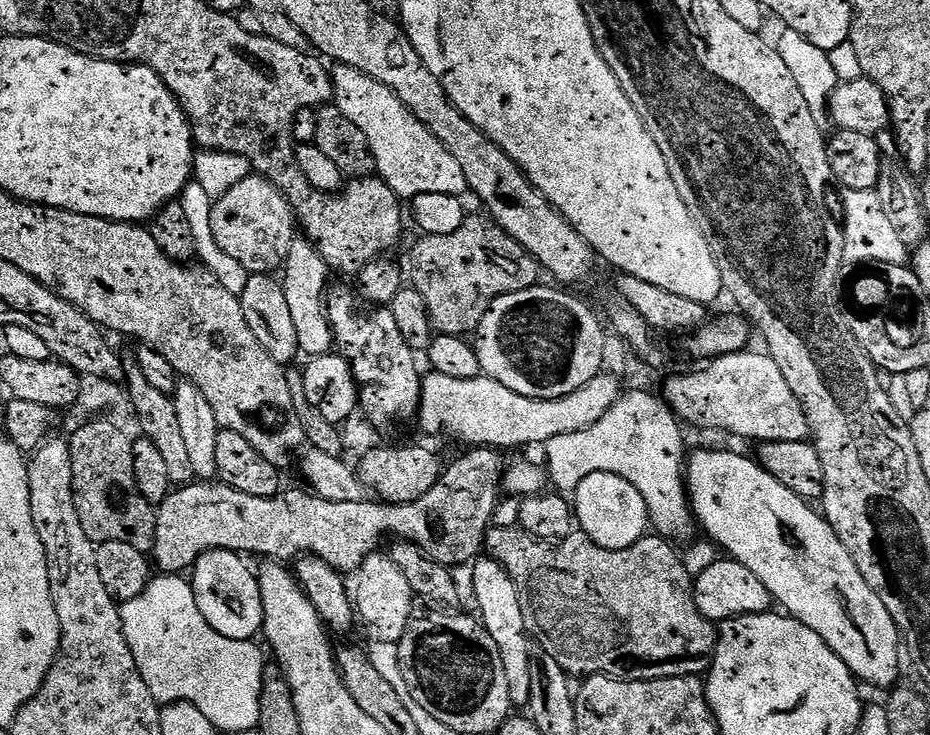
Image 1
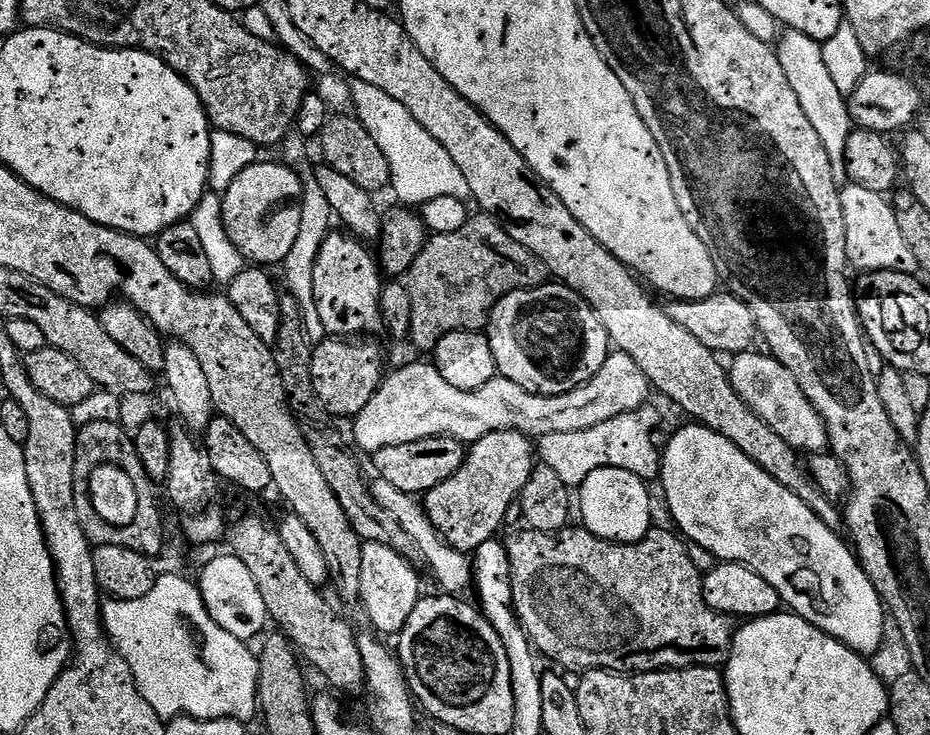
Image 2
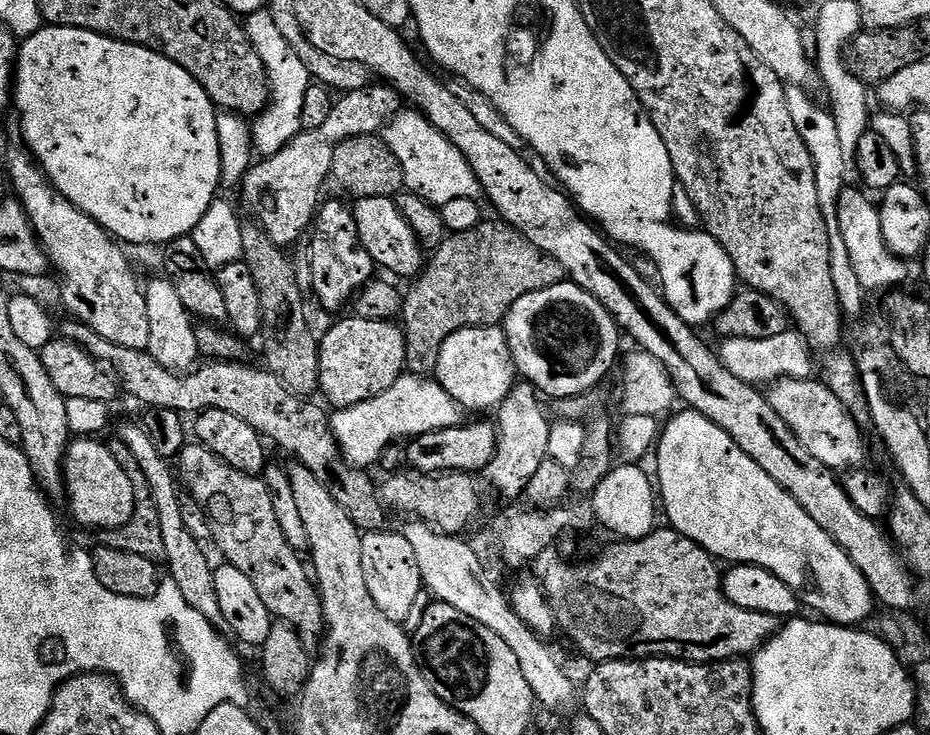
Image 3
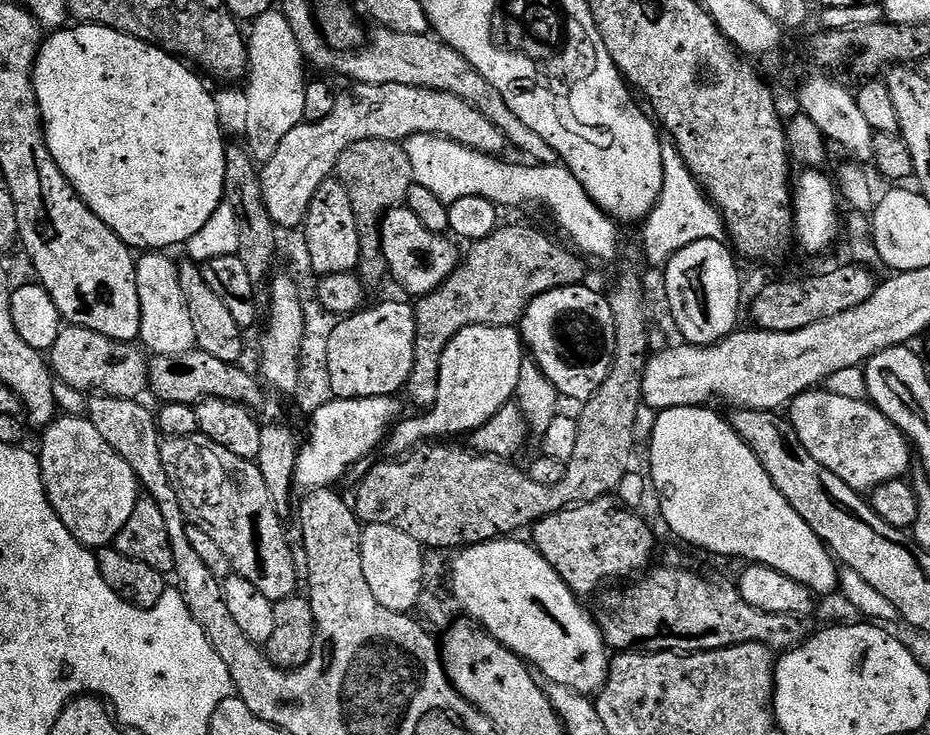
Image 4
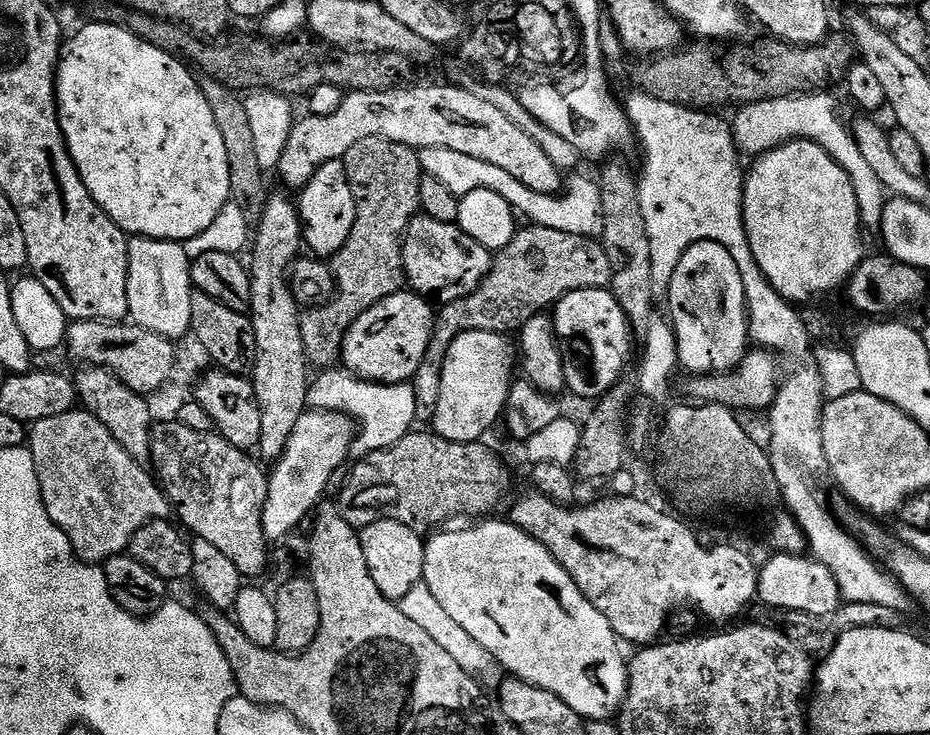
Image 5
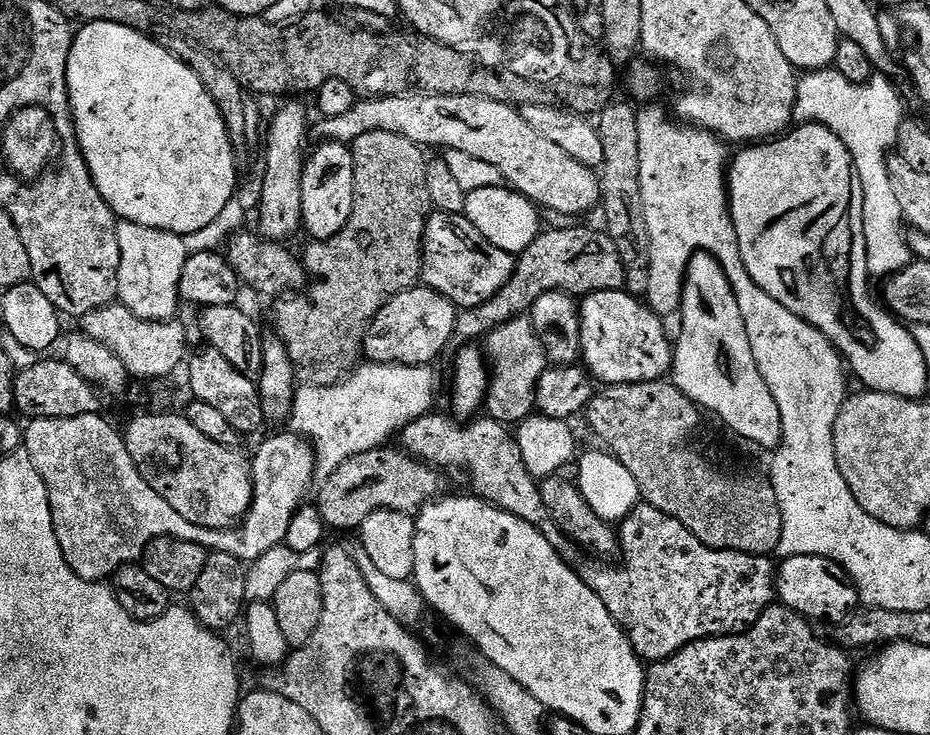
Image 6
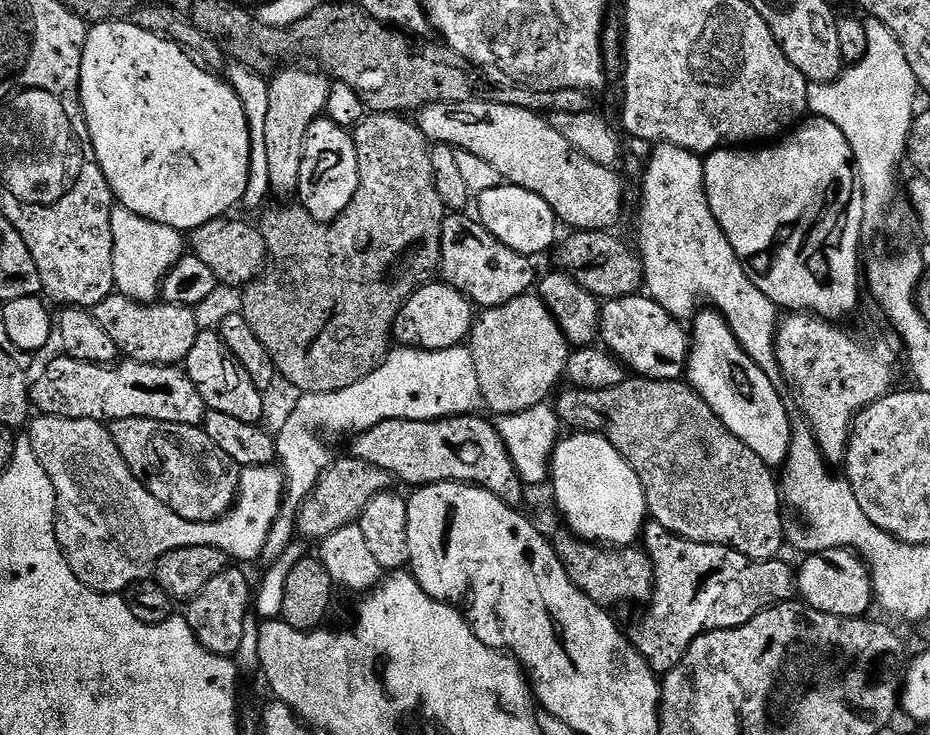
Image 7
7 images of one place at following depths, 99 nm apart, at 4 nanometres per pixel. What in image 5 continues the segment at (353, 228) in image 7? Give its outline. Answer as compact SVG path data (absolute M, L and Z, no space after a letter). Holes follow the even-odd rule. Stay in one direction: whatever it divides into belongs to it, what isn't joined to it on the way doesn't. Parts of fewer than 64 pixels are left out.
M381 136L374 138L362 138L362 142L354 142L350 150L343 158L344 169L350 178L350 186L356 203L356 217L354 218L354 230L350 230L350 238L344 249L337 256L331 257L330 267L333 276L336 277L336 298L329 304L323 304L320 308L309 308L301 315L302 342L304 353L308 355L309 365L317 369L328 370L332 363L340 360L340 351L344 345L344 336L348 328L370 306L390 298L390 294L401 291L405 287L404 263L402 262L402 250L404 249L404 232L408 229L408 223L413 216L420 212L420 178L422 169L420 166L420 153L410 146L402 146L398 142L392 142Z

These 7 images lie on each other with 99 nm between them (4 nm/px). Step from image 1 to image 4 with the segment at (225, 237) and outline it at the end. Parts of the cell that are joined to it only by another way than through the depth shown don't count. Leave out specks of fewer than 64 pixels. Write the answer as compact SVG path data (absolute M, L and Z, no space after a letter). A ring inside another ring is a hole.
M353 83L344 93L341 91L337 95L333 113L328 118L305 122L290 130L290 134L282 138L282 146L278 146L274 158L260 168L262 198L277 229L299 229L303 225L310 202L314 202L314 194L318 194L318 186L335 173L338 158L342 158L344 151L354 142L403 142L414 134L444 136L487 156L496 156L506 148L502 130L498 130L486 114L474 110L470 102L454 94L401 84Z

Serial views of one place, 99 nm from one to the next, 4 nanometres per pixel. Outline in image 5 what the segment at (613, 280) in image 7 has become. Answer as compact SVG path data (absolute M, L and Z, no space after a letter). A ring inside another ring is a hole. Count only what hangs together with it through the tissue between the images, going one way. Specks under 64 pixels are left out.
M524 226L517 231L516 236L501 252L495 253L490 274L466 298L455 300L443 305L436 313L436 329L432 331L430 346L426 350L426 358L422 358L422 366L418 366L418 374L410 381L414 390L416 403L416 419L420 422L430 422L438 405L438 396L442 394L442 370L446 362L447 350L460 334L467 331L492 331L503 334L519 333L520 327L530 318L541 315L551 309L566 294L574 290L594 290L608 288L612 283L610 258L606 254L603 243L599 239L591 240L588 234L562 234L562 230L550 230L546 226Z

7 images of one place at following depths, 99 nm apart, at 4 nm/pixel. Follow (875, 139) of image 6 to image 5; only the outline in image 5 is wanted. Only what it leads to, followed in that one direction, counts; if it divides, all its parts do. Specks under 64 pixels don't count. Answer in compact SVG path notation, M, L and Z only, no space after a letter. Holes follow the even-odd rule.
M805 94L803 96L783 96L777 100L759 100L753 104L744 104L736 112L736 117L731 117L730 123L733 134L733 141L736 149L745 157L755 158L764 155L765 152L772 148L780 148L783 144L789 144L791 140L809 140L818 146L822 146L822 150L826 150L826 154L830 154L830 158L834 158L834 162L838 162L838 166L842 166L842 170L846 170L846 174L850 174L850 182L854 182L854 194L858 198L858 206L860 207L860 222L865 229L879 229L883 218L883 210L886 203L886 193L882 182L878 182L878 178L874 174L866 158L862 158L862 150L858 150L858 142L856 137L852 135L849 125L844 125L844 120L840 117L840 112L836 109L836 104L831 100L828 94Z

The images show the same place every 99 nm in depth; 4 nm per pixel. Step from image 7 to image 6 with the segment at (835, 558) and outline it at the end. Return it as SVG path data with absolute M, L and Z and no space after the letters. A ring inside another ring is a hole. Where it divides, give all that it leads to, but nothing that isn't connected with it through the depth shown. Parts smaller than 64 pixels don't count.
M790 557L783 561L776 573L776 595L783 607L794 610L799 616L807 616L812 622L828 620L829 625L841 624L846 614L858 607L856 588L846 570L824 557Z

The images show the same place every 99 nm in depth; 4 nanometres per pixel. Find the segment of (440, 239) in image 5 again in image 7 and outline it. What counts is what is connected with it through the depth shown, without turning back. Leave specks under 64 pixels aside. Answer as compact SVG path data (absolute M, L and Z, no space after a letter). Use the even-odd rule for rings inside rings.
M448 214L444 217L442 226L442 246L440 247L440 271L443 283L454 286L466 299L472 301L477 309L485 310L510 302L519 296L527 296L533 291L538 280L538 271L534 265L533 257L523 256L510 246L498 242L490 230L486 230L479 219L468 217L468 214Z

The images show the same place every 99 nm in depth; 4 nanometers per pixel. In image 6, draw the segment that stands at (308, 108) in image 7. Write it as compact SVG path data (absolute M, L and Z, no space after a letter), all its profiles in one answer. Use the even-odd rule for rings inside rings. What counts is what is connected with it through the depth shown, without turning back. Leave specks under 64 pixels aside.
M288 98L284 104L272 116L272 125L267 125L266 140L268 145L264 150L264 177L260 180L260 228L258 232L265 240L277 242L288 242L288 239L297 231L301 231L304 219L302 218L302 174L304 173L304 161L306 159L306 148L304 143L310 136L310 124L308 128L308 112L299 104L299 99Z

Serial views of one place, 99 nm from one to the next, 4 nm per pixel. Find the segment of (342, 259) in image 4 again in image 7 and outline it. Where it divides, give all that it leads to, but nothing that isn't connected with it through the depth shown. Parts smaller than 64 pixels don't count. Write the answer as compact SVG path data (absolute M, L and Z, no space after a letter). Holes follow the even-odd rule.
M327 118L314 121L306 134L306 150L302 158L302 174L298 200L304 203L309 217L323 224L337 220L350 206L354 190L358 190L360 171L358 170L358 150L353 133Z

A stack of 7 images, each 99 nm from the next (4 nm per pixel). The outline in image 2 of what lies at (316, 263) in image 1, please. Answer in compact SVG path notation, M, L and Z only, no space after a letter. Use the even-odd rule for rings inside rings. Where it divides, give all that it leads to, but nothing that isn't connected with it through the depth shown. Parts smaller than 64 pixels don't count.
M292 134L289 135L280 148L283 154L281 156L282 162L298 174L300 186L302 187L302 198L300 199L302 202L301 227L298 229L297 241L294 242L293 249L284 259L282 271L284 271L284 280L288 286L289 295L293 296L299 304L306 338L315 346L326 338L326 334L314 298L314 262L317 261L318 250L321 249L322 242L325 241L331 231L332 225L330 225L330 222L333 223L334 217L332 207L317 180L316 162L313 162L310 150L306 146L309 145L305 139L297 134Z

